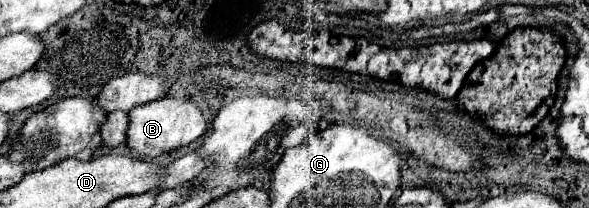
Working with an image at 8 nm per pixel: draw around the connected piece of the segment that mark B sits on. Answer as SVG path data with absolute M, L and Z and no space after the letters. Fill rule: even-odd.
M171 96L163 100L155 100L151 104L135 106L129 112L129 120L131 122L127 130L127 144L147 158L155 158L175 148L187 146L207 132L207 120L203 112L193 102L183 98L171 98Z

